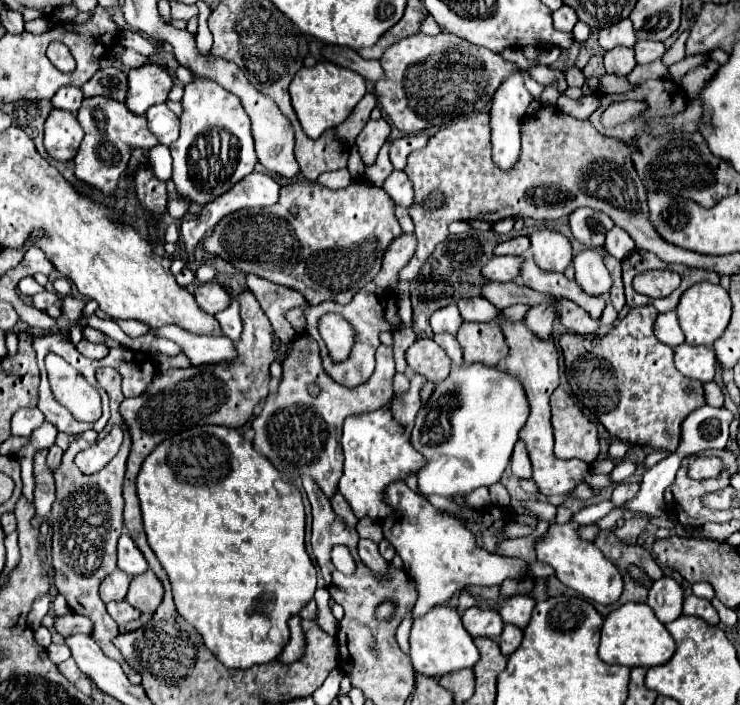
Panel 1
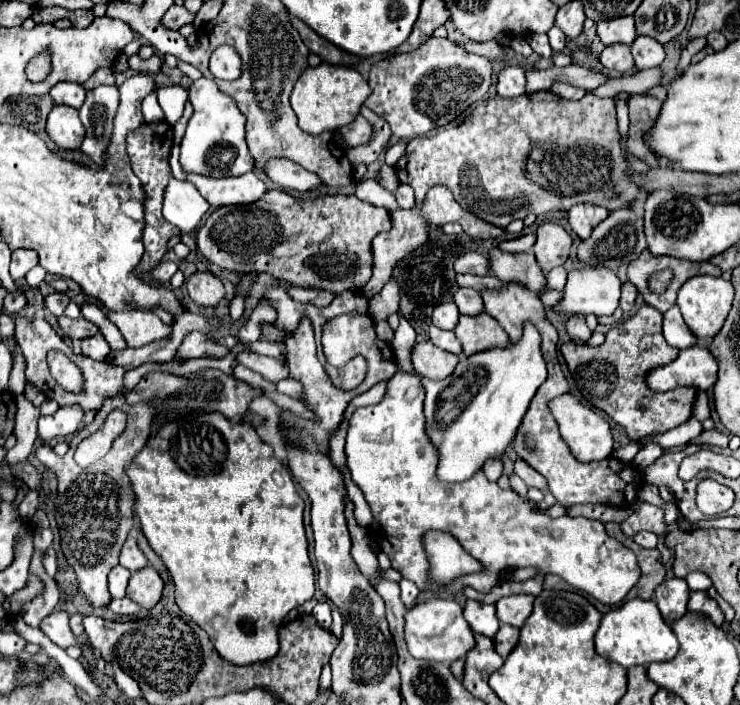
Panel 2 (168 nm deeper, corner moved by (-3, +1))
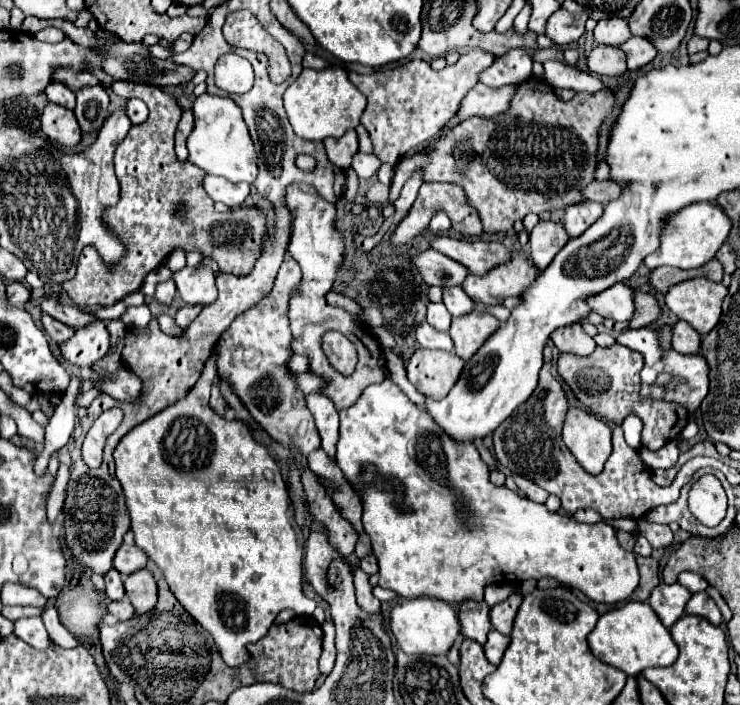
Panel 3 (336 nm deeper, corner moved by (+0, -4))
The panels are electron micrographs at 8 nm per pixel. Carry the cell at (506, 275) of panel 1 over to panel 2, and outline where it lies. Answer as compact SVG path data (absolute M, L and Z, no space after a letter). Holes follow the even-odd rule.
M466 253L460 255L454 263L456 273L472 273L472 275L488 275L490 273L490 259L484 253Z

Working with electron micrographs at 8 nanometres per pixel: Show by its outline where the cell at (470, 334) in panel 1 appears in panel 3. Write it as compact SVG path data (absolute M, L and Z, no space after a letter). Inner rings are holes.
M469 312L465 316L453 318L449 334L455 342L455 354L463 360L469 360L497 328L499 320L491 314Z

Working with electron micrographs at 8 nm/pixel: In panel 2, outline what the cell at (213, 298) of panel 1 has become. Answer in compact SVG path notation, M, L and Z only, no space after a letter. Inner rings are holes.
M196 273L196 275L192 275L188 279L186 287L188 287L190 299L196 305L202 305L202 307L216 307L226 295L222 281L216 279L212 273Z

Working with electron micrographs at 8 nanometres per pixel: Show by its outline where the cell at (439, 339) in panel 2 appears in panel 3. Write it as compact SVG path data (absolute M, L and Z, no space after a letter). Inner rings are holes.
M425 320L417 326L417 334L415 336L417 336L417 342L423 348L437 348L437 350L445 350L445 352L451 352L453 350L453 342L451 342L449 334L435 330Z

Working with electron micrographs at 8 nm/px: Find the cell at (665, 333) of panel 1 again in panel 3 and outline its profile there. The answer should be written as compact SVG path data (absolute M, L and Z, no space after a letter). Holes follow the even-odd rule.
M679 320L673 328L673 348L681 354L697 354L701 346L701 336L687 322Z

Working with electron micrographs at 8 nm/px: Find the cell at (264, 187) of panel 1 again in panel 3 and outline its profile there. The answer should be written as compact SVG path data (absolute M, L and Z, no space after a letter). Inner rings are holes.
M207 176L205 182L205 192L209 194L211 200L215 202L223 202L229 208L237 208L245 202L245 198L249 196L249 184L247 182L239 182L233 184L225 178L217 178L217 176Z

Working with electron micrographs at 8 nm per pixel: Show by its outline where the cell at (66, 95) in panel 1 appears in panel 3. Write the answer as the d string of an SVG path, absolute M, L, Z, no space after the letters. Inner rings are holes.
M53 80L53 82L47 86L45 94L47 94L49 102L53 102L53 104L65 106L65 108L69 108L69 110L75 108L75 94L73 94L73 92L63 84L63 82Z

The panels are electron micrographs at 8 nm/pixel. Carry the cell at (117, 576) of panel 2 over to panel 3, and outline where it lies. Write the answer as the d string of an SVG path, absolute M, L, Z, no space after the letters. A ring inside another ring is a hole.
M111 568L105 576L105 594L109 600L121 600L125 596L125 588L123 588L123 576Z

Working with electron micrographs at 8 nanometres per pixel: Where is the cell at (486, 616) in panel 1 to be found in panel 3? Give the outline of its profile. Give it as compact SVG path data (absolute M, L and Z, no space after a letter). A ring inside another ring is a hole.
M471 600L463 602L457 618L459 618L463 638L471 638L479 644L485 644L487 634L491 630L489 606L485 602L471 602Z

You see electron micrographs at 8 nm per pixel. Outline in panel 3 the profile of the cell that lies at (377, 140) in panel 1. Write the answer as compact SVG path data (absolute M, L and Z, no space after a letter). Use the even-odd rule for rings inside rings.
M349 130L343 138L327 138L323 140L325 144L325 152L327 152L327 158L339 166L339 168L349 168L351 166L351 158L353 154L357 152L357 134L355 130Z

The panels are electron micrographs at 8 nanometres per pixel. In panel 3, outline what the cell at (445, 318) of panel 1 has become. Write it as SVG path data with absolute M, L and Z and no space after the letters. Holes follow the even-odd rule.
M439 302L439 304L429 304L427 306L427 322L433 326L433 328L437 328L437 330L449 330L449 326L451 326L451 314L449 314L449 310L445 308L445 304L443 302Z

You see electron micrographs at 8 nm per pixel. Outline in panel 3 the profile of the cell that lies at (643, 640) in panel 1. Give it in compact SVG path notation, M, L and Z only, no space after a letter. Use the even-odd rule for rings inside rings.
M633 600L599 618L595 630L589 634L589 648L601 662L623 670L627 676L637 676L649 666L671 666L677 660L677 644L671 632L659 622L647 602Z

